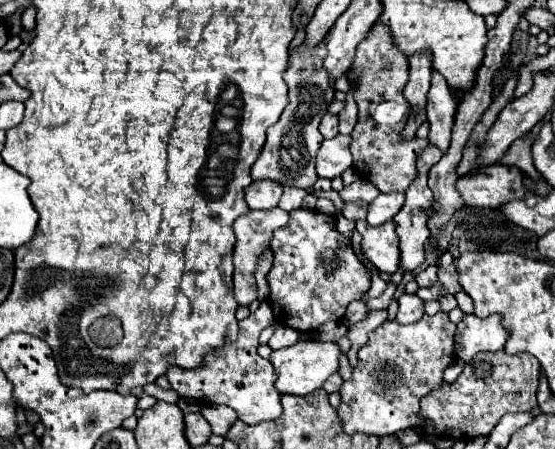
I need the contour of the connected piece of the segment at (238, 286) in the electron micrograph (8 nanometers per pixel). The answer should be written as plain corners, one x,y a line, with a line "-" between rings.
273,207
273,209
265,209
265,211
251,211
249,215
243,215
235,221
235,235
237,235
237,243
235,243
235,253
233,253
233,265
235,265
235,273
233,273
233,291
235,291
235,299
239,305
249,305
251,301
257,299
257,283
255,283
255,271
259,267
259,259
261,255
271,249
271,239
273,239
273,231
283,227
289,219
289,213
283,211
281,207

